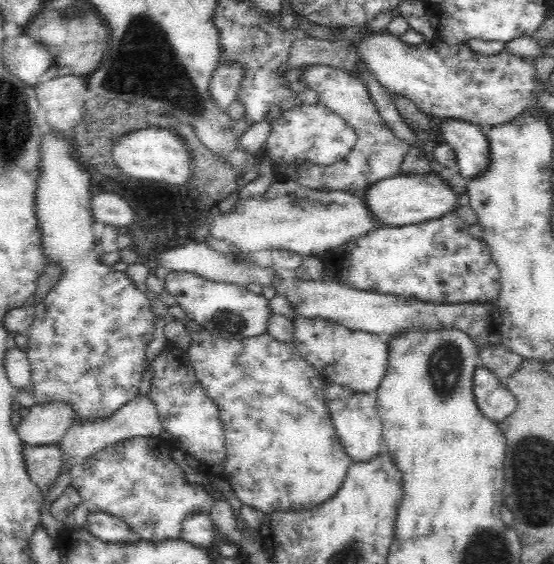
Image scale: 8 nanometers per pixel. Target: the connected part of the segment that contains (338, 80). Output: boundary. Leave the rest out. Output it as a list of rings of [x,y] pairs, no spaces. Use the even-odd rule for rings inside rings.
[[[309,65],[301,68],[301,78],[298,81],[304,82],[306,88],[317,92],[318,103],[344,119],[354,129],[357,138],[343,161],[325,167],[313,165],[308,161],[297,166],[284,164],[277,173],[280,179],[294,179],[300,186],[342,191],[363,198],[370,185],[401,174],[401,164],[410,145],[386,127],[386,123],[378,115],[366,85],[355,74],[330,66]]]

